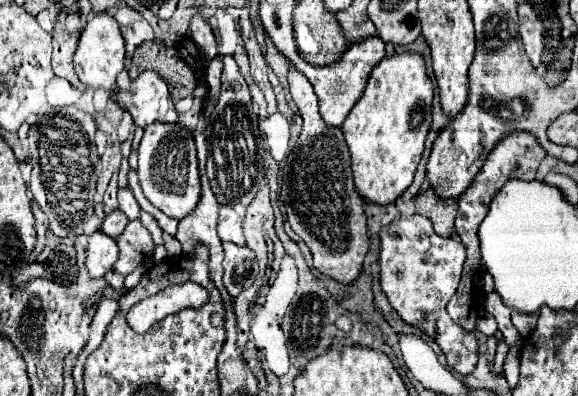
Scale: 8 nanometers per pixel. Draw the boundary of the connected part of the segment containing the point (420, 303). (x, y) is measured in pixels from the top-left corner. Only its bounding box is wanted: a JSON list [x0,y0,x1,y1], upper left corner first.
[381,214,477,374]

